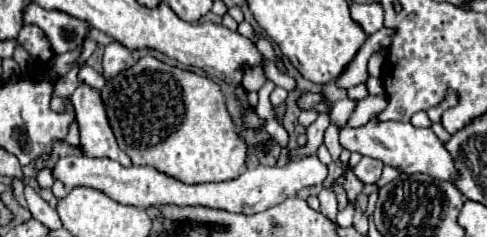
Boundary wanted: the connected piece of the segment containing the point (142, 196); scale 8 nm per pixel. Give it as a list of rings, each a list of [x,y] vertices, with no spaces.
[[[307,155],[297,161],[291,161],[285,167],[265,167],[257,159],[257,165],[247,167],[237,179],[223,181],[223,183],[201,183],[201,185],[185,185],[177,179],[159,173],[153,167],[121,167],[121,163],[111,159],[91,159],[91,157],[63,157],[55,165],[53,177],[63,181],[67,189],[73,187],[91,187],[105,193],[109,199],[121,205],[135,205],[135,207],[153,207],[163,203],[173,205],[205,205],[213,209],[225,209],[233,213],[261,213],[277,203],[285,201],[289,195],[295,195],[303,187],[321,185],[327,177],[327,165],[323,165],[317,155]]]

